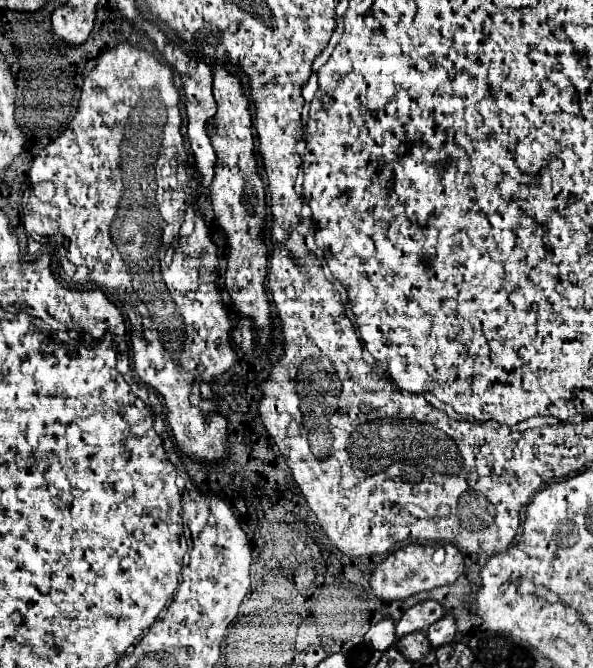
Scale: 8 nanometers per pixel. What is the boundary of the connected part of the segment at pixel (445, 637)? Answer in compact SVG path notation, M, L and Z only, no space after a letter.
M445 614L439 622L435 622L433 626L429 626L427 638L429 638L429 642L431 642L433 648L439 648L443 644L449 644L453 640L455 632L457 632L455 620L449 614Z

